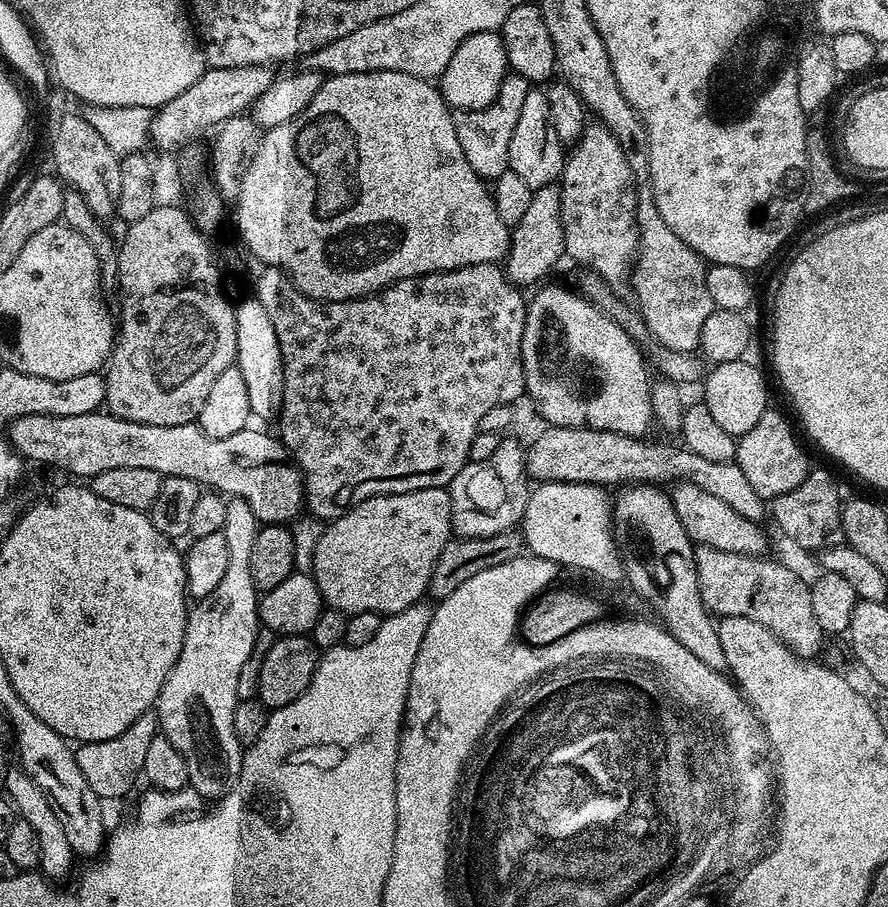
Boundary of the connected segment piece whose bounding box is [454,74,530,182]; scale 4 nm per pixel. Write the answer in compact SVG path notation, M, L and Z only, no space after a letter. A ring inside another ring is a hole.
M509 74L505 76L490 106L473 112L455 113L454 130L458 134L458 142L462 142L462 154L466 154L466 162L470 162L470 170L477 172L485 181L495 181L496 177L509 171L510 138L514 134L514 126L518 126L518 110L522 110L522 102L526 102L526 94L529 90L530 85L526 78Z

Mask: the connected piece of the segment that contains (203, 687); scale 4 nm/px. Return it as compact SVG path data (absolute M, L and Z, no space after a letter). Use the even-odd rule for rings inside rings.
M237 496L226 503L226 518L222 529L226 538L226 546L230 549L230 562L226 565L226 574L206 598L195 601L191 605L182 654L178 654L178 662L170 670L166 682L160 691L160 697L154 705L159 720L159 731L170 742L182 758L186 758L188 783L205 801L215 802L223 798L234 786L238 774L242 770L242 758L245 749L234 734L234 710L240 703L238 698L238 674L242 674L242 662L250 658L250 650L254 650L254 638L261 628L258 611L258 589L250 578L250 549L254 547L254 538L260 533L261 523L254 510L246 506L246 502Z

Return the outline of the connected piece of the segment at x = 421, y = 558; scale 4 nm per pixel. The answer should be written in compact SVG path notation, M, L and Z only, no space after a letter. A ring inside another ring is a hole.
M447 488L410 490L402 494L366 498L323 529L314 550L310 575L316 579L318 590L329 608L337 608L345 614L401 612L425 599L434 562L438 562L442 546L446 546L453 536Z

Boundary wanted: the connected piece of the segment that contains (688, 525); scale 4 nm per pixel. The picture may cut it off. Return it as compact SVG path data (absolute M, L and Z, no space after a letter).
M681 480L673 483L670 488L674 514L678 514L678 522L682 522L682 530L690 537L693 545L705 544L714 550L726 550L730 554L758 556L767 553L768 540L764 537L761 525L750 518L742 518L738 510L726 506L714 494L706 494L706 490L694 486L694 482Z

